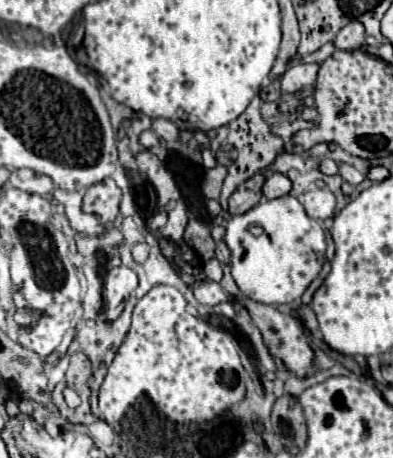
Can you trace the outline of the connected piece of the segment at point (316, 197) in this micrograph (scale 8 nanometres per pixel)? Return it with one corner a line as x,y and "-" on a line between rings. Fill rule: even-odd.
313,189
305,193
303,205
309,217
317,221
325,221
335,213
335,195
329,189

